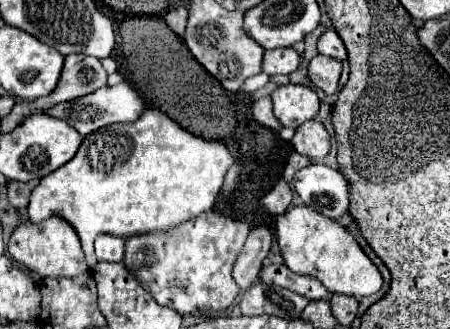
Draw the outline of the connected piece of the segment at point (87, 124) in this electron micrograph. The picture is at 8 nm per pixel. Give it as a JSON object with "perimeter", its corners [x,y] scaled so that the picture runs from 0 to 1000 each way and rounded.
{"perimeter":[[[269,249],[260,261],[229,261],[193,292],[167,298],[158,310],[136,310],[136,316],[122,316],[113,334],[100,334],[104,353],[122,353],[122,359],[158,377],[180,413],[193,413],[238,377],[296,371],[309,359],[313,340],[318,340],[318,304],[304,292],[304,280],[282,249]]]}

